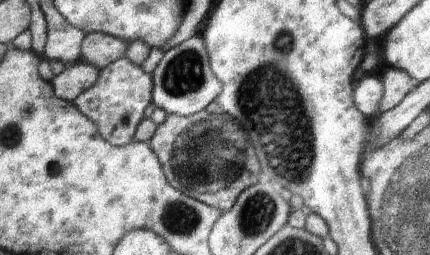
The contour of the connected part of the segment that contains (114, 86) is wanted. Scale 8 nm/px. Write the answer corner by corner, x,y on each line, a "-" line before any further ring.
124,56
101,69
94,86
84,90
73,100
73,104
88,120
95,122
99,132
109,142
116,146
126,146
133,140
136,129
144,118
144,110
152,102
152,85
152,75
146,74
141,66
132,64

